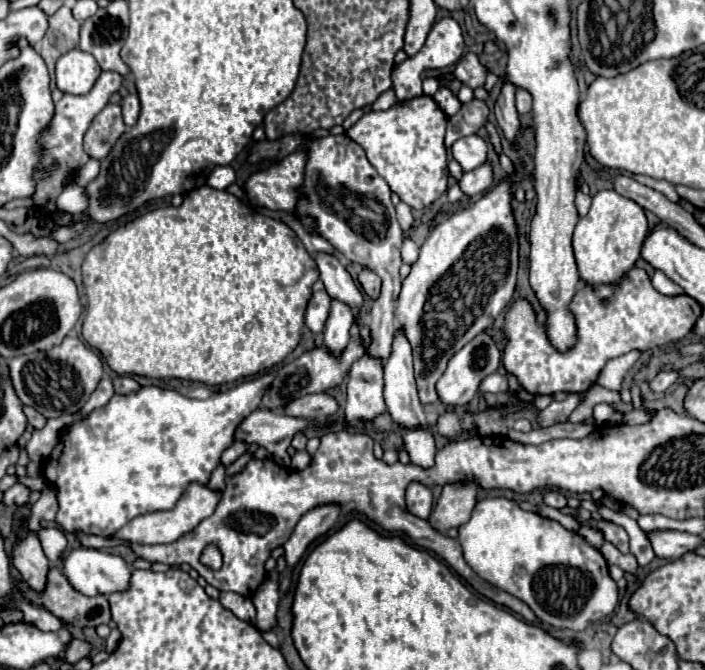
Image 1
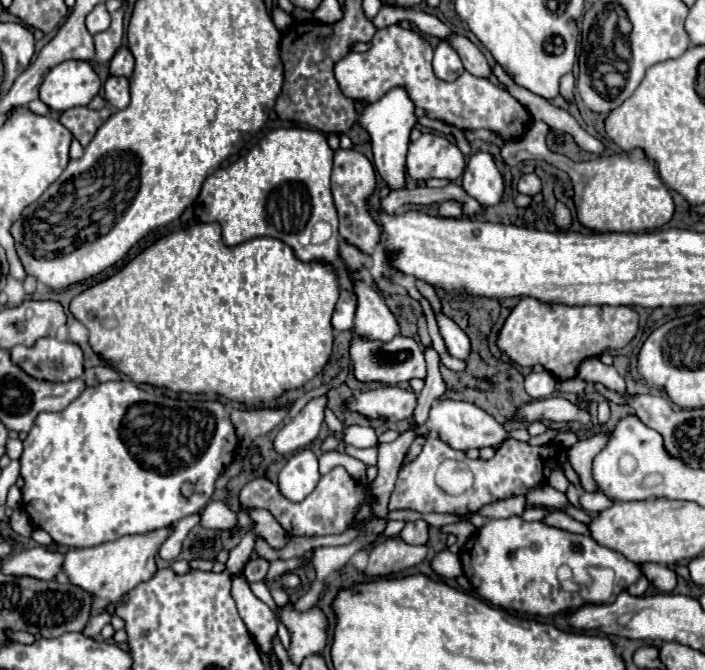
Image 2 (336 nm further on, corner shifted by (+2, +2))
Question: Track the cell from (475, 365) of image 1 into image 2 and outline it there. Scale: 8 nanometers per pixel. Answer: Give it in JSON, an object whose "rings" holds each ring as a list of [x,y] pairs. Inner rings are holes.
{"rings":[[[442,399],[436,405],[432,405],[428,421],[416,429],[416,437],[430,435],[430,433],[436,433],[448,447],[462,451],[462,453],[468,449],[492,447],[508,437],[506,429],[498,421],[494,421],[486,411],[482,411],[476,405],[470,405],[464,401],[452,401],[452,399]]]}

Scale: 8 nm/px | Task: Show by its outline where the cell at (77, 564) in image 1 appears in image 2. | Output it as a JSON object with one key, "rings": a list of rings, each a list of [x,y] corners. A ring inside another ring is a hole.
{"rings":[[[28,547],[6,559],[2,563],[2,573],[14,577],[36,577],[42,581],[50,581],[60,571],[60,565],[62,565],[62,553],[50,551],[46,547]]]}

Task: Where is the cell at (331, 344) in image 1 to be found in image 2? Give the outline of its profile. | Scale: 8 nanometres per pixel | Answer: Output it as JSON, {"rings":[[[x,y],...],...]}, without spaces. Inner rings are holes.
{"rings":[[[326,395],[312,399],[294,419],[290,419],[278,431],[274,439],[274,451],[282,457],[288,457],[296,453],[296,449],[310,445],[322,427],[324,407],[326,407]]]}

